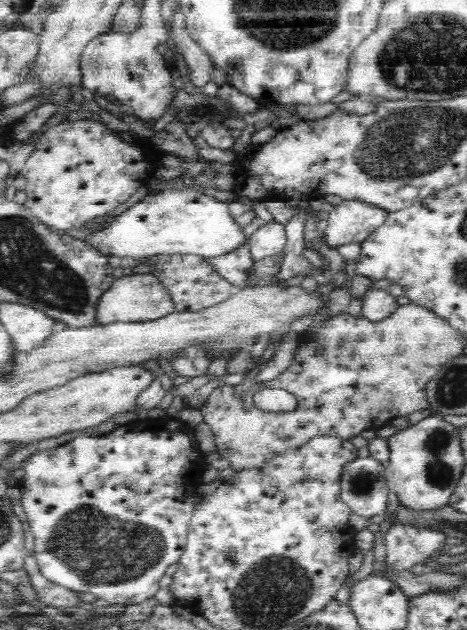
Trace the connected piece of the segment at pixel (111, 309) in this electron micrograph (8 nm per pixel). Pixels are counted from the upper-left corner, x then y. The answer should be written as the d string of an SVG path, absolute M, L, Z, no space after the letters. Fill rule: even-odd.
M132 273L113 279L109 288L97 298L97 302L94 303L93 324L91 325L107 326L114 322L152 321L175 311L176 308L165 287L157 284L157 280L149 274Z

